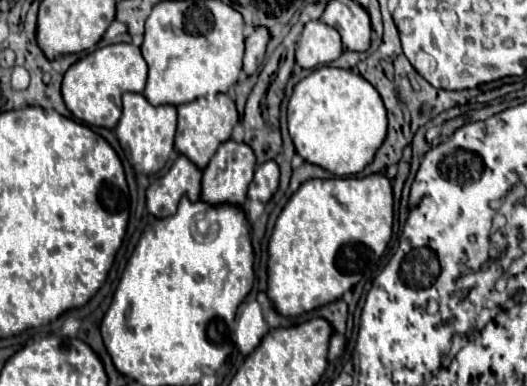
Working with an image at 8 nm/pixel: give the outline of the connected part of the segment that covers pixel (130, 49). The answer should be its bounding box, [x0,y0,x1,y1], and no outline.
[63,43,147,129]

